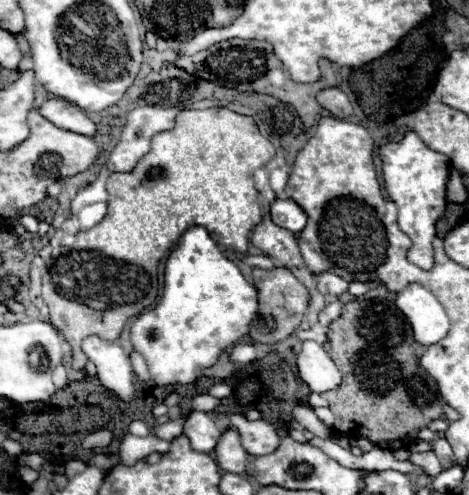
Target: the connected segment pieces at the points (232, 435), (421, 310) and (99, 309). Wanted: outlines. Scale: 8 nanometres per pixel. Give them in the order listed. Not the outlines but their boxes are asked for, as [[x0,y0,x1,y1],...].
[[214,432,248,474],[396,284,450,346],[42,108,274,370]]

